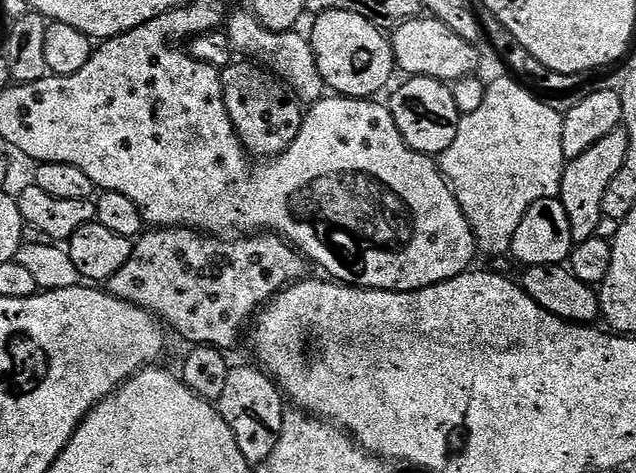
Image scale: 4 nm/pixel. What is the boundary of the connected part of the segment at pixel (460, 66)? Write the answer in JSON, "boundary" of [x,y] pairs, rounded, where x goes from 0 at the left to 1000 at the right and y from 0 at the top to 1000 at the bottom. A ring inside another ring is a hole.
{"boundary":[[[656,36],[640,40],[621,59],[623,68],[615,68],[616,110],[623,123],[624,144],[637,161],[646,163],[662,159],[664,163],[682,163],[689,171],[706,180],[717,175],[726,163],[750,156],[748,131],[755,116],[750,93],[733,87],[708,61],[695,44],[678,36]]]}

